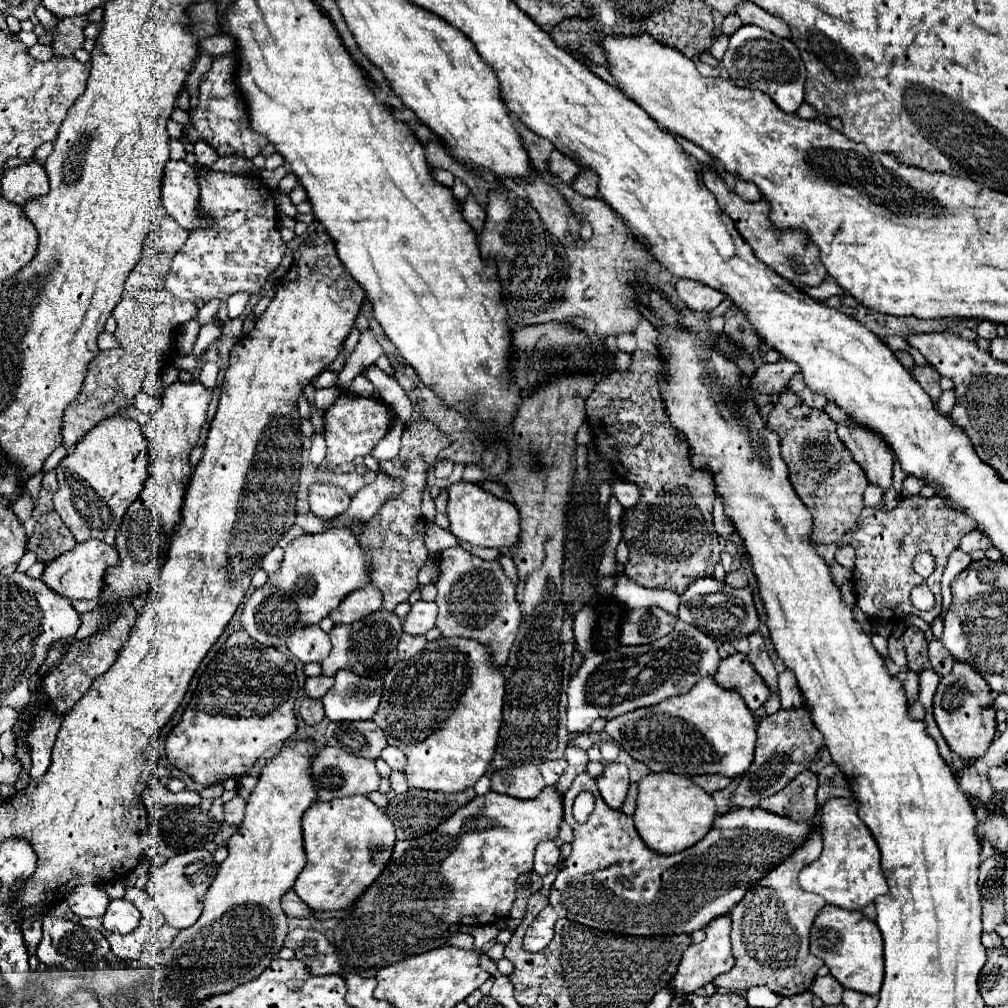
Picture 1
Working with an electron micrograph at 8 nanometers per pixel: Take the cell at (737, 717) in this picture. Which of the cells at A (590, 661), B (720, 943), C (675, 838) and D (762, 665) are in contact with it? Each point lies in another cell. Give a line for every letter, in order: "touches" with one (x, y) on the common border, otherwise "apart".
A: touches (660, 701)
B: apart
C: touches (671, 772)
D: apart

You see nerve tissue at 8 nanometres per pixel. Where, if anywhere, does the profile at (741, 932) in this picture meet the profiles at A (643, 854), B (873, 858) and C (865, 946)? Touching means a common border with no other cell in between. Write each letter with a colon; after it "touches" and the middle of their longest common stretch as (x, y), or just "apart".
A: touches (771, 870)
B: touches (808, 865)
C: touches (809, 938)

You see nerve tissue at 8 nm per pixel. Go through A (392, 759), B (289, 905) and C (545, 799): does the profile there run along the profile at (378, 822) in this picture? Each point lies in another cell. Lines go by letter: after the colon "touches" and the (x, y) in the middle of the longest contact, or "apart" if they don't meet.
A: apart
B: touches (303, 900)
C: touches (378, 875)

